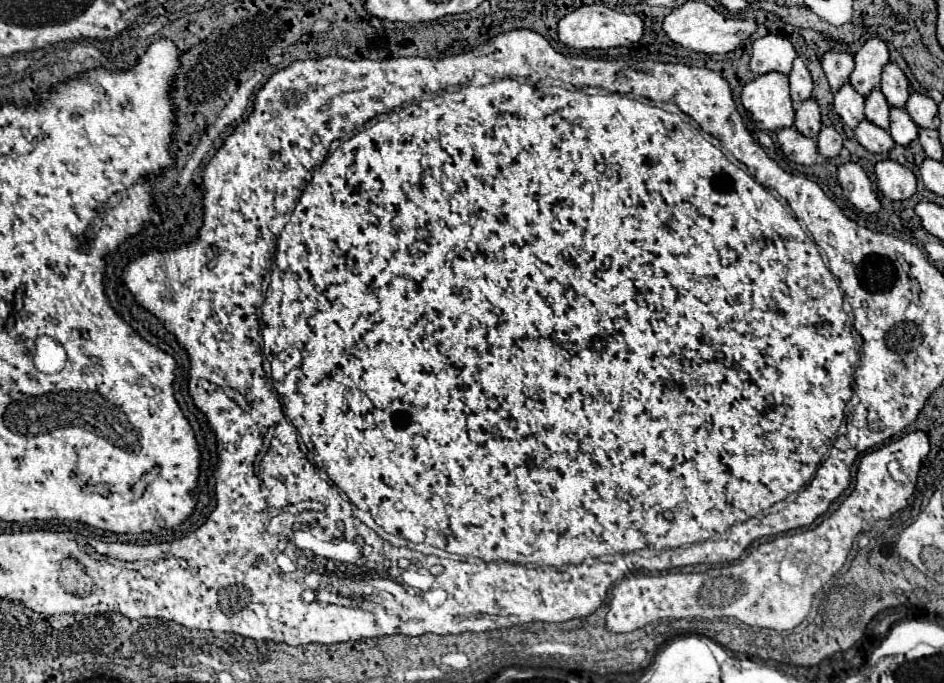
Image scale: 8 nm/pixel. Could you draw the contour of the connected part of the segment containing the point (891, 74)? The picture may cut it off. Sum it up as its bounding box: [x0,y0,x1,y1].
[880,63,908,109]

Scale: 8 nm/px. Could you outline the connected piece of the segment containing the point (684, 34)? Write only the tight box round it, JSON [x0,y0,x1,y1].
[662,1,756,53]

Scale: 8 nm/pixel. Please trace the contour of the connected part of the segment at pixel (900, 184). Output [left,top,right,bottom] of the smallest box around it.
[874,159,916,201]

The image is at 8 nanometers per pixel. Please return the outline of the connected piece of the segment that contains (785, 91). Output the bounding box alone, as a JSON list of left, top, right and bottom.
[740,73,794,131]

